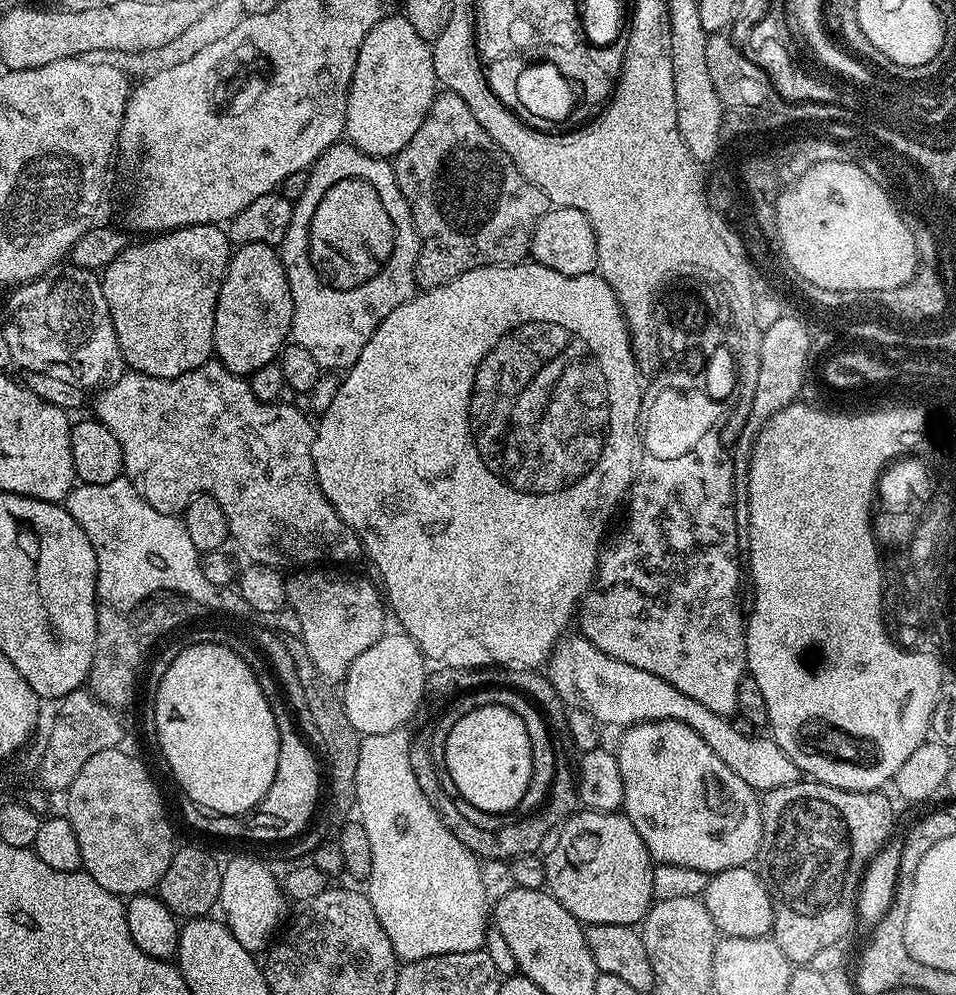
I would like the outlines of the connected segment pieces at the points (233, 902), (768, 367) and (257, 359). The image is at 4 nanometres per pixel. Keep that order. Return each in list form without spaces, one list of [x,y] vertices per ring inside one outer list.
[[[252,854],[236,856],[222,868],[218,908],[224,911],[222,919],[234,938],[238,938],[238,942],[242,942],[242,946],[246,946],[246,950],[253,954],[260,954],[260,951],[263,953],[269,947],[273,939],[271,936],[284,916],[286,892],[281,881],[279,884],[275,874],[268,868],[271,867],[265,861],[257,860]]]
[[[793,318],[773,319],[769,328],[762,332],[760,361],[758,362],[758,387],[754,389],[754,402],[748,411],[742,427],[735,437],[736,448],[731,449],[732,463],[736,465],[736,509],[734,518],[741,530],[748,526],[748,462],[752,459],[752,445],[764,423],[780,410],[790,404],[797,403],[803,390],[803,371],[806,370],[807,360],[804,359],[805,340],[804,328]]]
[[[242,244],[231,253],[228,261],[228,269],[224,275],[224,281],[220,287],[220,293],[216,299],[216,313],[214,314],[214,338],[212,347],[214,349],[215,359],[227,372],[232,372],[235,376],[249,377],[254,370],[262,366],[273,363],[279,357],[280,351],[283,350],[286,341],[289,339],[292,330],[292,319],[294,318],[294,302],[290,298],[290,282],[286,278],[284,263],[280,261],[279,251],[271,244]]]

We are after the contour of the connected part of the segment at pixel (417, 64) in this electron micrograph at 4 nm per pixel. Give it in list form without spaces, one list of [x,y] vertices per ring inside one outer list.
[[[404,14],[390,15],[382,22],[378,22],[370,30],[370,34],[366,34],[366,38],[358,50],[358,58],[346,102],[344,130],[347,139],[355,148],[366,154],[381,158],[394,158],[406,146],[406,142],[410,142],[410,138],[414,138],[414,134],[418,134],[418,126],[422,126],[437,95],[438,81],[429,41],[419,36],[418,31]]]

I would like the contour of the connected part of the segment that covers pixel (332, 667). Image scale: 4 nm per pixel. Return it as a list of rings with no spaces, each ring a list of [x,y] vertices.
[[[300,570],[287,577],[287,607],[298,612],[301,622],[298,636],[304,641],[313,666],[325,680],[340,682],[354,660],[385,636],[386,604],[381,589],[360,576],[331,576],[328,572],[312,571],[316,570]]]

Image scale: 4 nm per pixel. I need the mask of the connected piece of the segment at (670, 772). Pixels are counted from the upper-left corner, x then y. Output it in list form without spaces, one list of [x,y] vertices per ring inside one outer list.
[[[673,720],[642,722],[623,729],[624,737],[614,748],[618,770],[624,787],[624,815],[630,818],[634,830],[642,834],[646,850],[657,865],[673,864],[694,868],[705,874],[715,874],[731,868],[751,865],[760,855],[762,842],[761,797],[750,787],[690,726]]]

